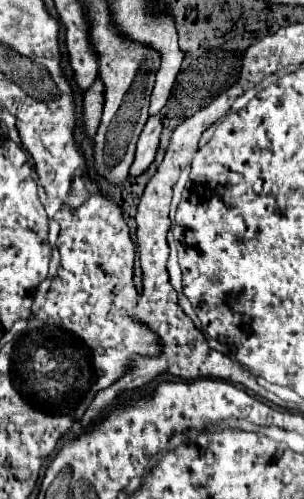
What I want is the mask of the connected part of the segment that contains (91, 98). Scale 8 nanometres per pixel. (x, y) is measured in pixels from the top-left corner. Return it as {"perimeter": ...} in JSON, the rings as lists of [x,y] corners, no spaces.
{"perimeter":[[[95,82],[83,96],[83,132],[93,138],[97,132],[97,122],[101,120],[101,82]]]}

